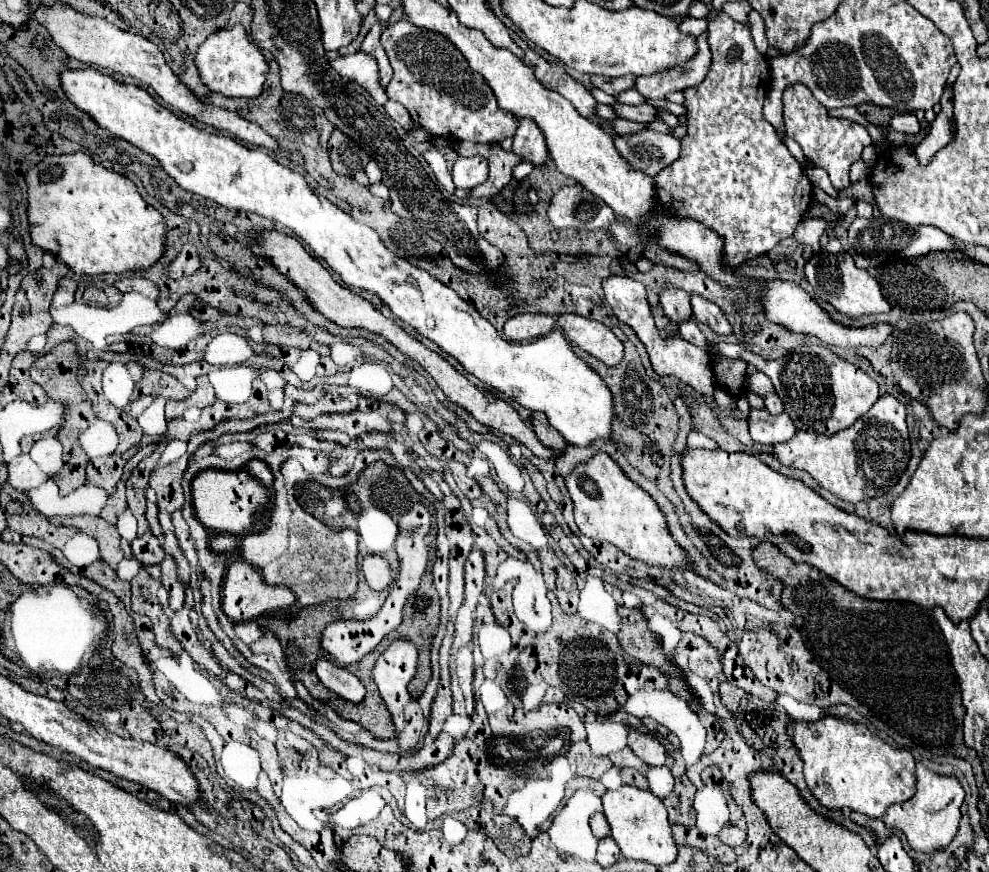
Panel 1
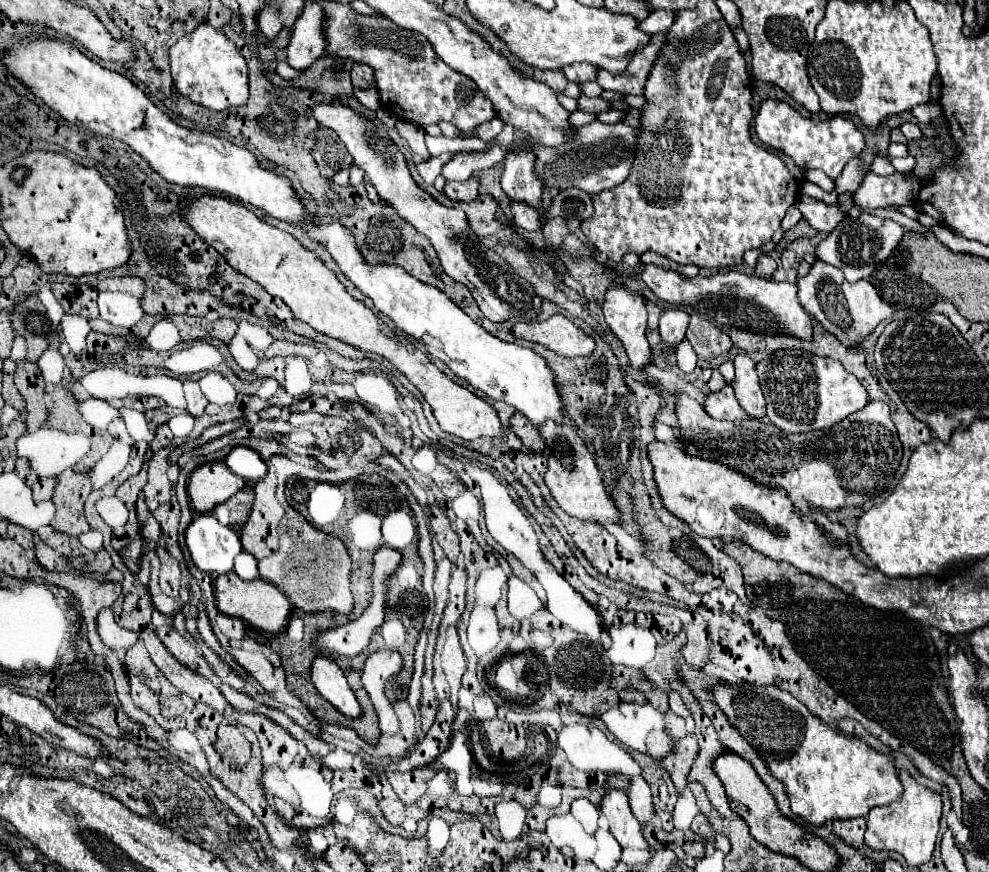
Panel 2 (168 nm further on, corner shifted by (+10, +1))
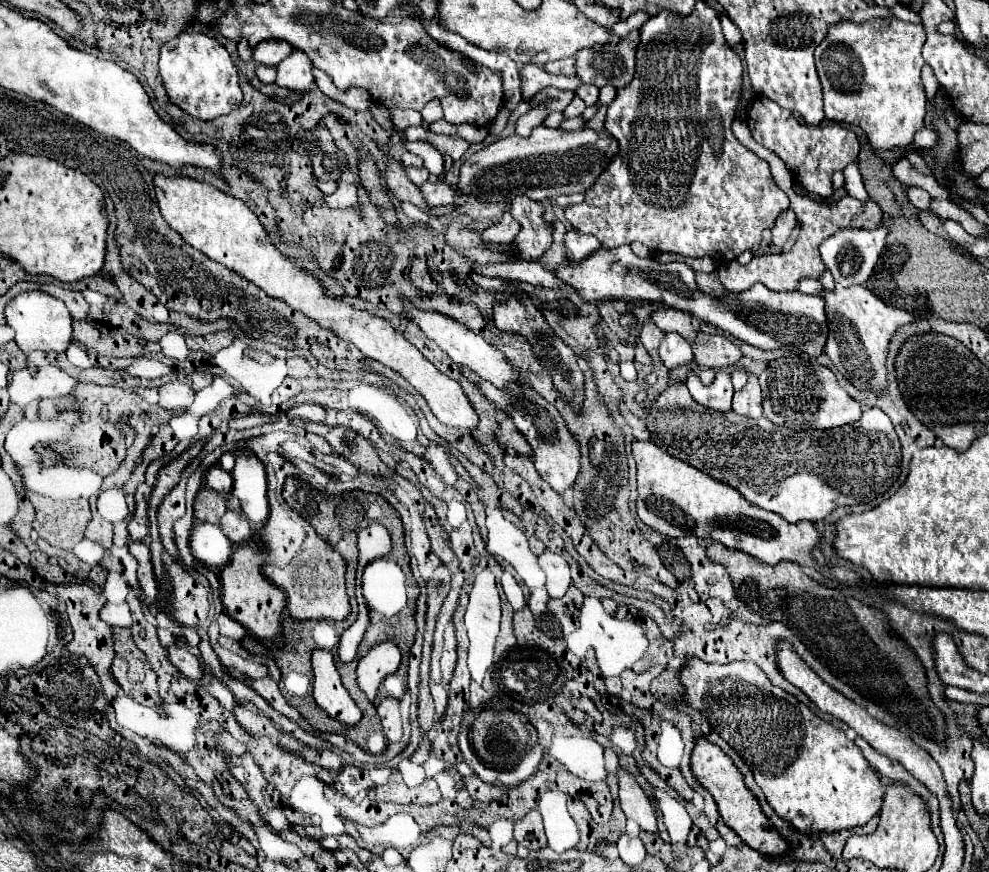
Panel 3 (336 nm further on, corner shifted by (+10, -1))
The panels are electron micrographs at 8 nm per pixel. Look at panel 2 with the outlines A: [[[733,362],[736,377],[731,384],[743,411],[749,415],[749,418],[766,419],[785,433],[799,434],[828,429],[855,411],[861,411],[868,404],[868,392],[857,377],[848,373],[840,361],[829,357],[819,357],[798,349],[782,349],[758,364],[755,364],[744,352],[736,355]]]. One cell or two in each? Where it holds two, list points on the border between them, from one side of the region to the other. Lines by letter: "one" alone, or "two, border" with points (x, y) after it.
A: two, border (757, 364), (756, 374), (765, 404), (766, 418)

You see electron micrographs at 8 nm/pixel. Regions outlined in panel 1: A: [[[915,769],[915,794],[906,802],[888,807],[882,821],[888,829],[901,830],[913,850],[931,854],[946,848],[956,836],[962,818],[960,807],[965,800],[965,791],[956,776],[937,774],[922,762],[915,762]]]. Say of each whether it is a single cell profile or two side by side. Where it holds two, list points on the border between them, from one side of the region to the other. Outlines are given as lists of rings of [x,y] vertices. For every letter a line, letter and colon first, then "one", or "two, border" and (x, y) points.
A: one

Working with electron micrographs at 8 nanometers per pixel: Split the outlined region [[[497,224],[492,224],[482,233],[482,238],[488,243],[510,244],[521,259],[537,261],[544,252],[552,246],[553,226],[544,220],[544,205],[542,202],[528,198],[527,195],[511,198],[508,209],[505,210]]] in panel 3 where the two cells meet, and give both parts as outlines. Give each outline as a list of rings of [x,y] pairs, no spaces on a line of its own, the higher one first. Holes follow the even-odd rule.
[[[527,195],[511,198],[508,209],[514,220],[521,226],[520,233],[512,247],[521,259],[537,261],[552,246],[553,226],[544,220],[542,202],[528,198]]]
[[[507,209],[497,224],[492,224],[482,233],[482,238],[488,243],[513,244],[513,241],[520,233],[521,226],[514,220],[513,214]]]

